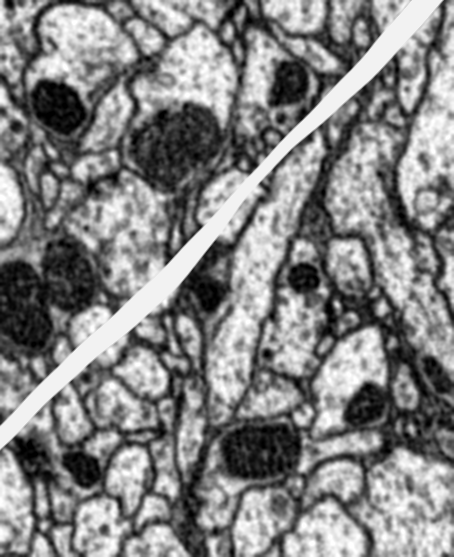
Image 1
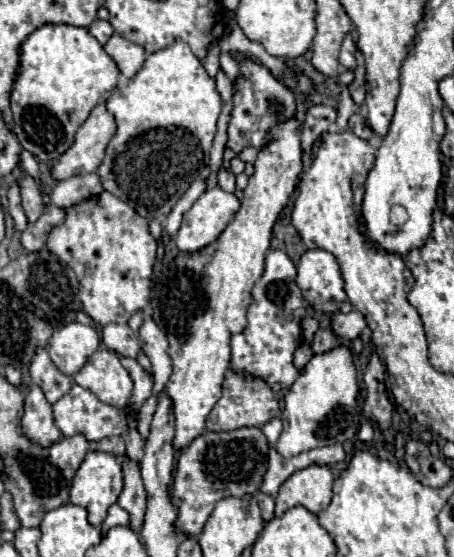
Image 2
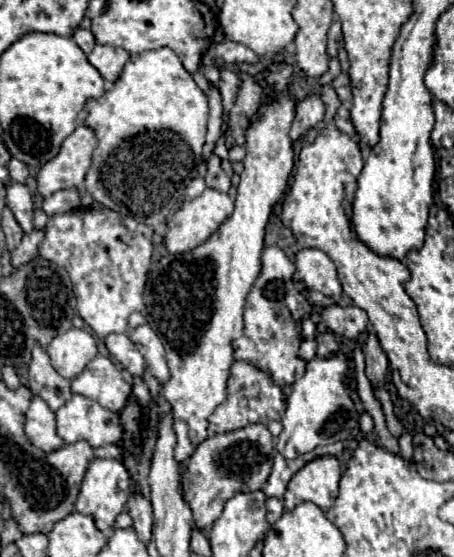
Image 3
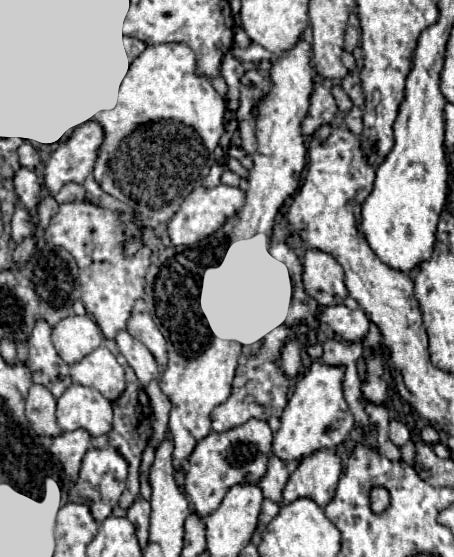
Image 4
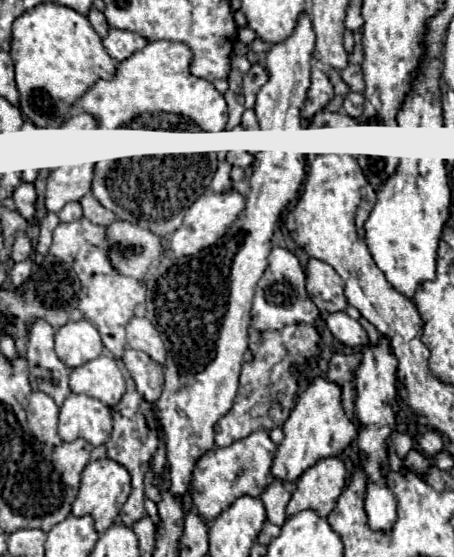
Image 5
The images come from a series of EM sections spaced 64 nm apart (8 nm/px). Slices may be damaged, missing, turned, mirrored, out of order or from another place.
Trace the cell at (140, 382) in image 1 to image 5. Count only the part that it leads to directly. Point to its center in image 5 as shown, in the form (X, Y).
(102, 378)

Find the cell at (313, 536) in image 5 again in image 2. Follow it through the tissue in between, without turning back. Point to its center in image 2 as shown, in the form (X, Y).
(295, 551)

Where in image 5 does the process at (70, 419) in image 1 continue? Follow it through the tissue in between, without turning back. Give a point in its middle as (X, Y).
(42, 414)

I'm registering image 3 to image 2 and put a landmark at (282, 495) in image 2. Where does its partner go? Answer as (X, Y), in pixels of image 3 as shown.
(287, 495)

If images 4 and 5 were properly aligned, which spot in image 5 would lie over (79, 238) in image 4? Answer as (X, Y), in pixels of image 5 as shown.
(79, 253)

